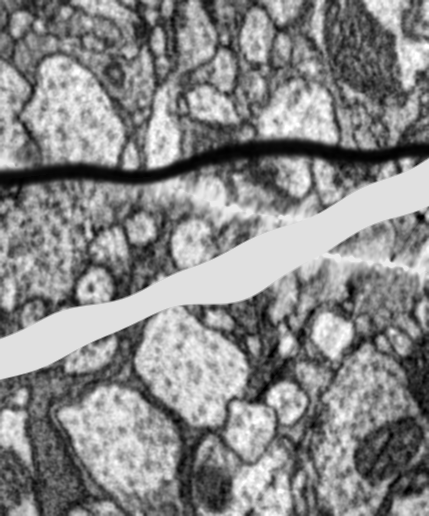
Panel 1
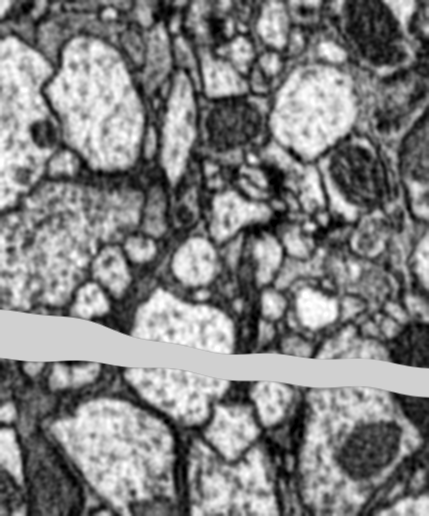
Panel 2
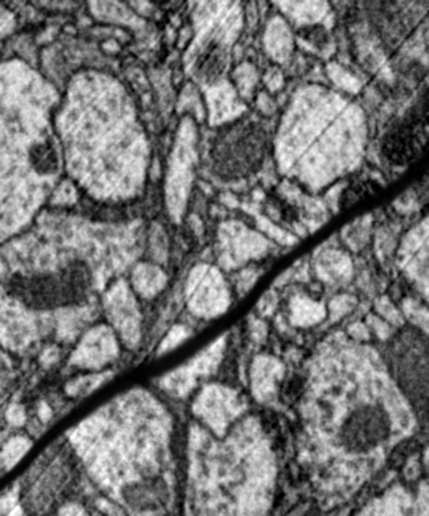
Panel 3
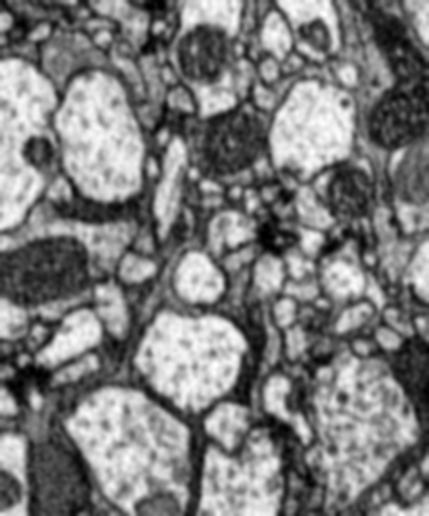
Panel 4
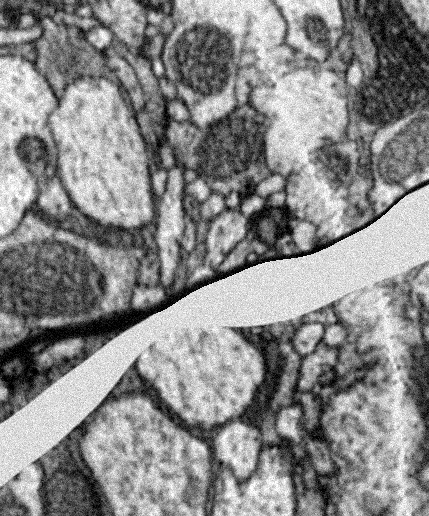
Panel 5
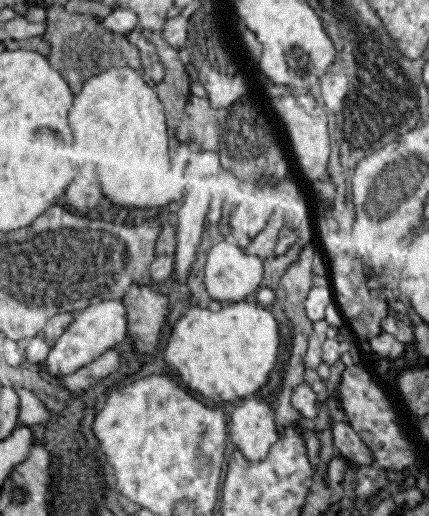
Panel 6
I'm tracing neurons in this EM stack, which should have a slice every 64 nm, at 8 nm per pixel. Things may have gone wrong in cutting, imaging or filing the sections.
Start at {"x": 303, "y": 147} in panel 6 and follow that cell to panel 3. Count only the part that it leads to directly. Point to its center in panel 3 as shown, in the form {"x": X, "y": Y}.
{"x": 322, "y": 133}

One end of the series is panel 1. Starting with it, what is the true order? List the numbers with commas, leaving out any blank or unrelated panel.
1, 2, 3, 4, 5, 6

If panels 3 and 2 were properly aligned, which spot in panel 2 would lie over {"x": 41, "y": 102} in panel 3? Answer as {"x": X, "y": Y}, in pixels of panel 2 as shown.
{"x": 40, "y": 79}

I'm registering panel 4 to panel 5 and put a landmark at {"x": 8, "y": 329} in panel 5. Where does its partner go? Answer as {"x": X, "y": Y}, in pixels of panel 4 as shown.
{"x": 9, "y": 322}

